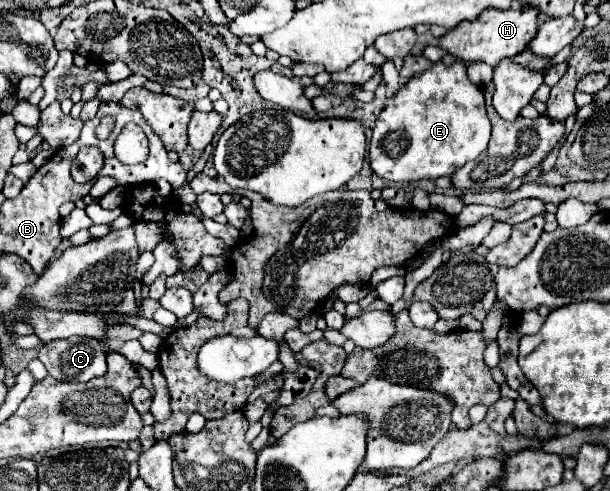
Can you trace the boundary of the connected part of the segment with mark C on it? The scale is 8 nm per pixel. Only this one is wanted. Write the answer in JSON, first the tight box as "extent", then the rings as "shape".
{"extent":[38,336,108,382],"shape":[[[76,336],[48,342],[40,348],[38,360],[60,382],[88,382],[104,376],[108,370],[106,350],[94,338]]]}

